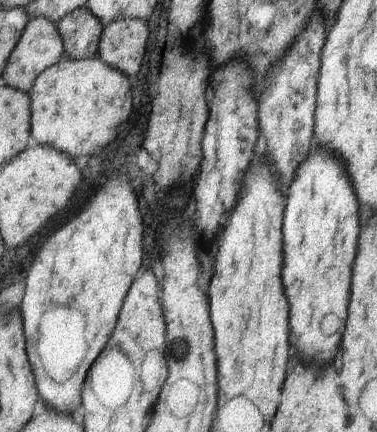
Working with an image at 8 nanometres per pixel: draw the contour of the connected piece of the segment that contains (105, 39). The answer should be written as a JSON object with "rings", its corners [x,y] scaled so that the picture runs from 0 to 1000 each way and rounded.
{"rings":[[[316,44],[276,63],[263,130],[302,160],[358,181],[390,125],[398,60],[374,44]]]}

